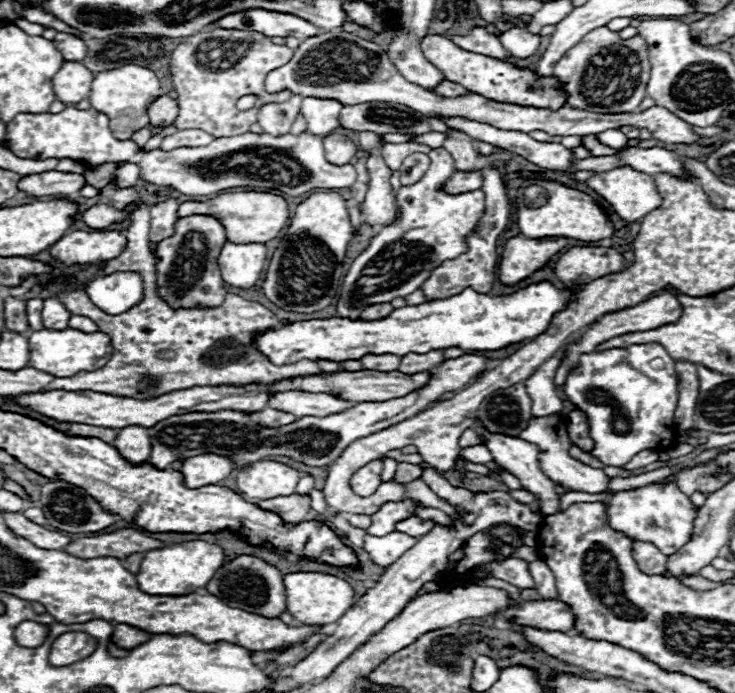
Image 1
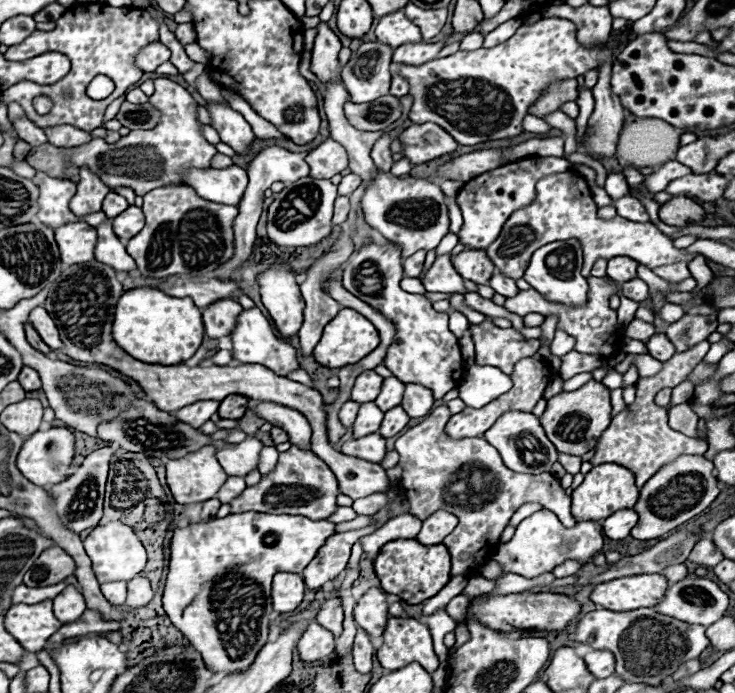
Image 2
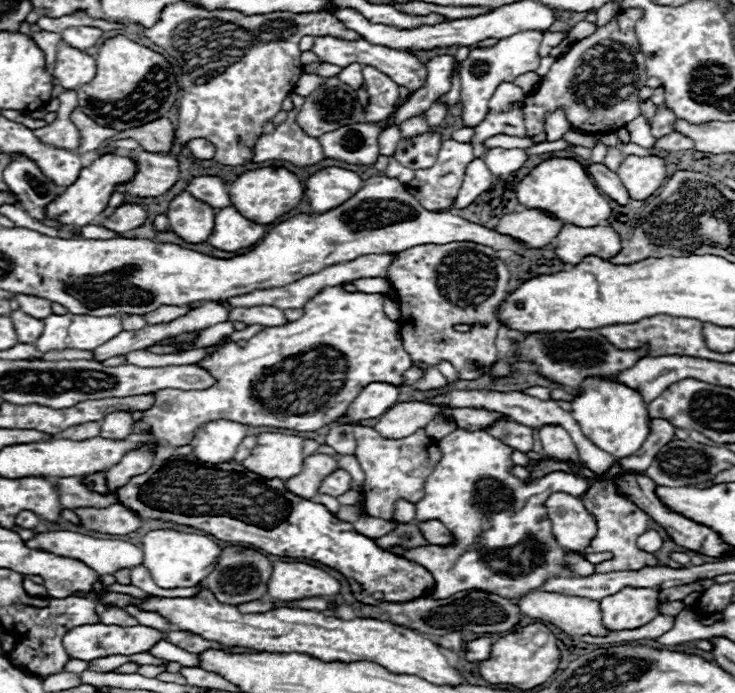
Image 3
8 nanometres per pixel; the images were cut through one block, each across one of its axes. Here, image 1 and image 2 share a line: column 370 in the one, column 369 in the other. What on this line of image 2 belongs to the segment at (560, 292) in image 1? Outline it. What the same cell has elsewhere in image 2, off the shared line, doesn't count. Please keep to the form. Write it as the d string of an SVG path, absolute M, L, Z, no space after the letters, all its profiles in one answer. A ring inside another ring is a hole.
M342 308L334 316L334 320L330 320L326 324L324 334L322 334L322 340L314 348L314 358L322 366L340 368L340 366L346 366L346 364L356 364L358 360L366 358L378 344L380 344L380 338L378 338L378 330L374 328L374 324L370 320L366 320L362 314L358 314L356 310Z

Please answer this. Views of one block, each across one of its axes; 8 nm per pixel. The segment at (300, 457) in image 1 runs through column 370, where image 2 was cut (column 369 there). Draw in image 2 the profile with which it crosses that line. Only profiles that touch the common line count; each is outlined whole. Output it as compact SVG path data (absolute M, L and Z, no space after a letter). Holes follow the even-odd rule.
M374 402L362 404L360 410L358 410L358 418L356 418L354 426L352 426L354 438L362 438L362 436L378 432L382 418L384 418L384 412L380 412Z

